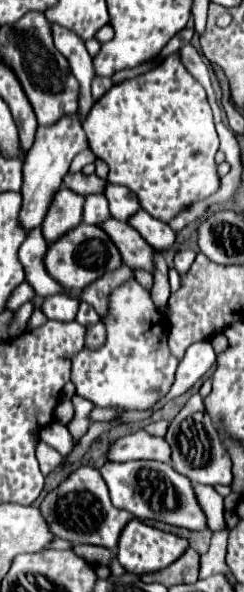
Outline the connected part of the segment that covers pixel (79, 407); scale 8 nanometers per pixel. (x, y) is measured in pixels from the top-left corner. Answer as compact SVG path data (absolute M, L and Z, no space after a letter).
M77 394L72 397L73 406L75 406L75 416L73 416L73 420L67 424L67 428L69 428L69 432L73 434L73 438L75 438L75 442L87 432L87 428L89 428L89 424L91 424L91 420L89 420L89 414L91 414L91 410L93 410L93 406L87 406L87 400L83 400L83 398L79 398Z

